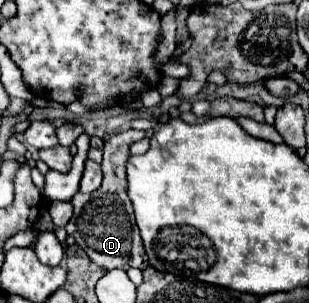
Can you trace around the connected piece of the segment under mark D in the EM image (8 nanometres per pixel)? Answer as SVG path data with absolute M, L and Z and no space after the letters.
M126 130L120 134L114 134L104 144L104 160L102 160L102 172L104 180L102 186L90 194L80 194L76 200L72 198L74 216L66 226L68 236L76 240L76 244L90 256L90 260L106 270L112 268L146 268L148 256L144 252L142 238L138 234L138 226L134 220L132 202L126 194L126 160L128 160L128 146L136 140L144 138L142 130Z

